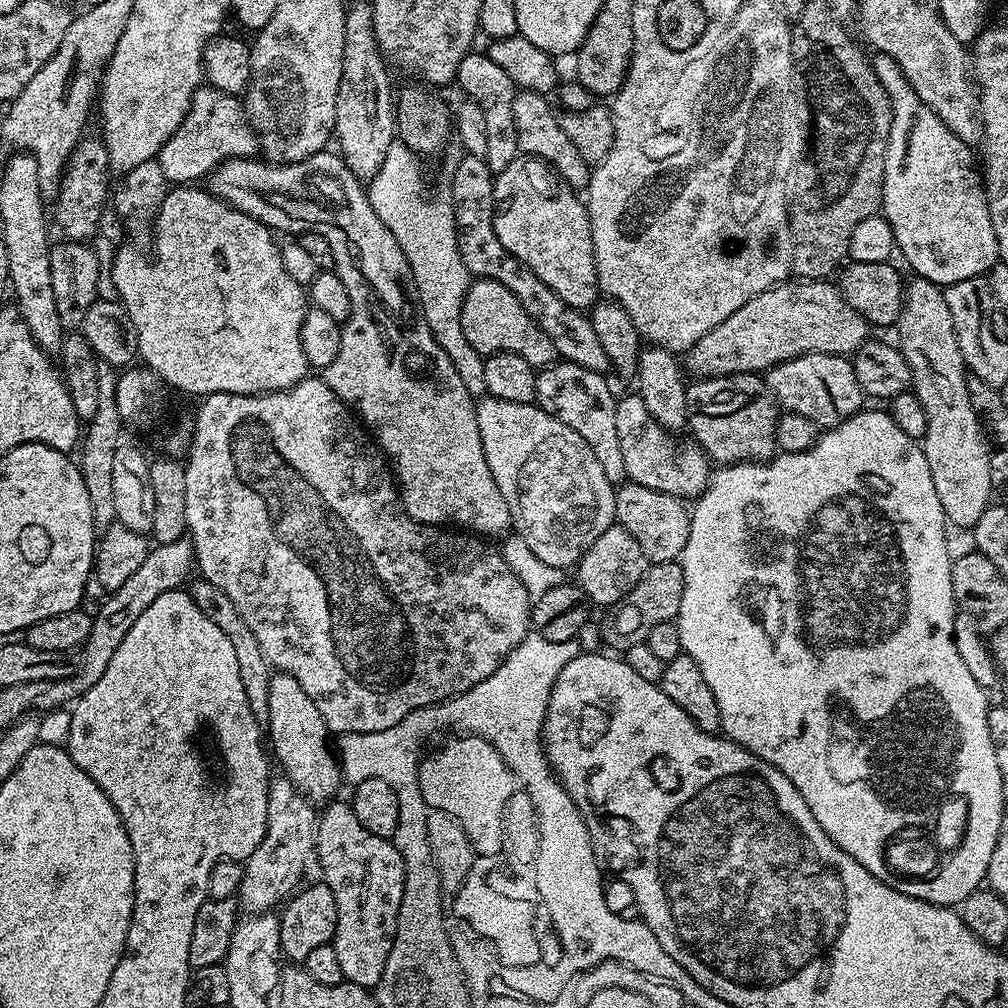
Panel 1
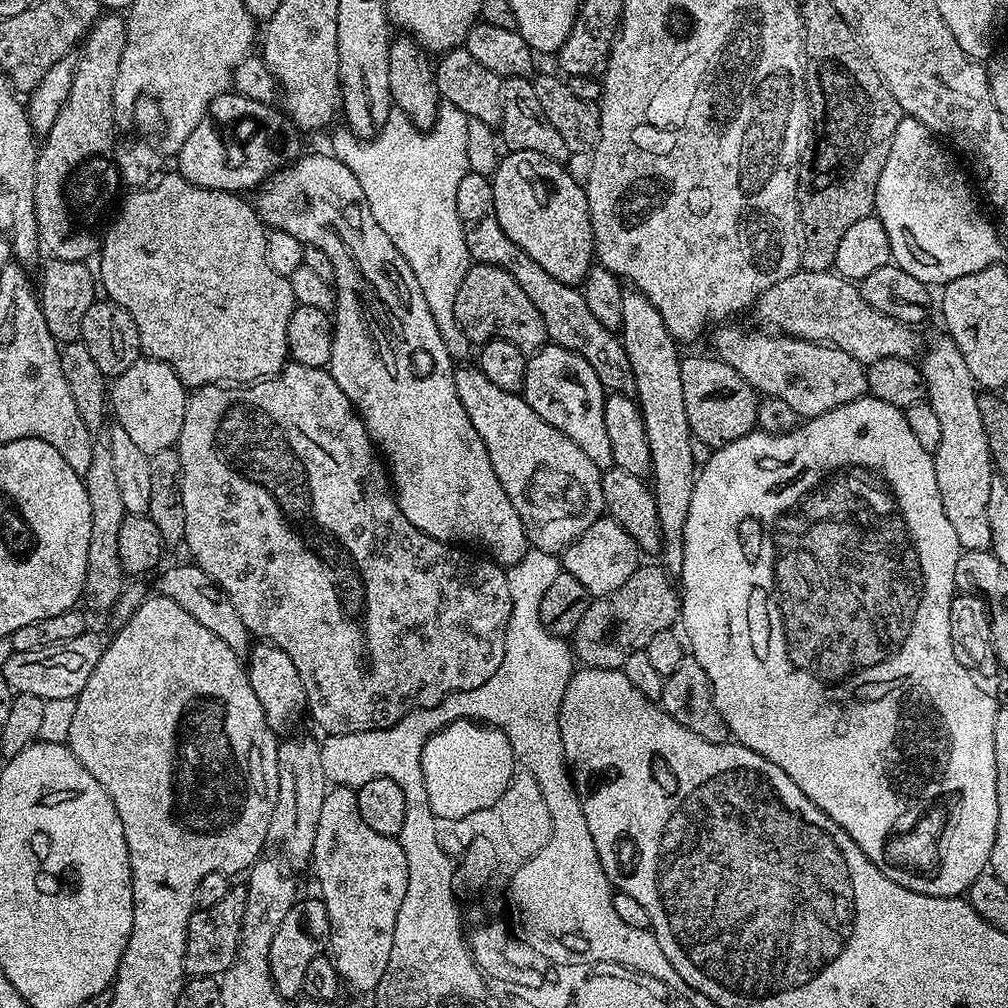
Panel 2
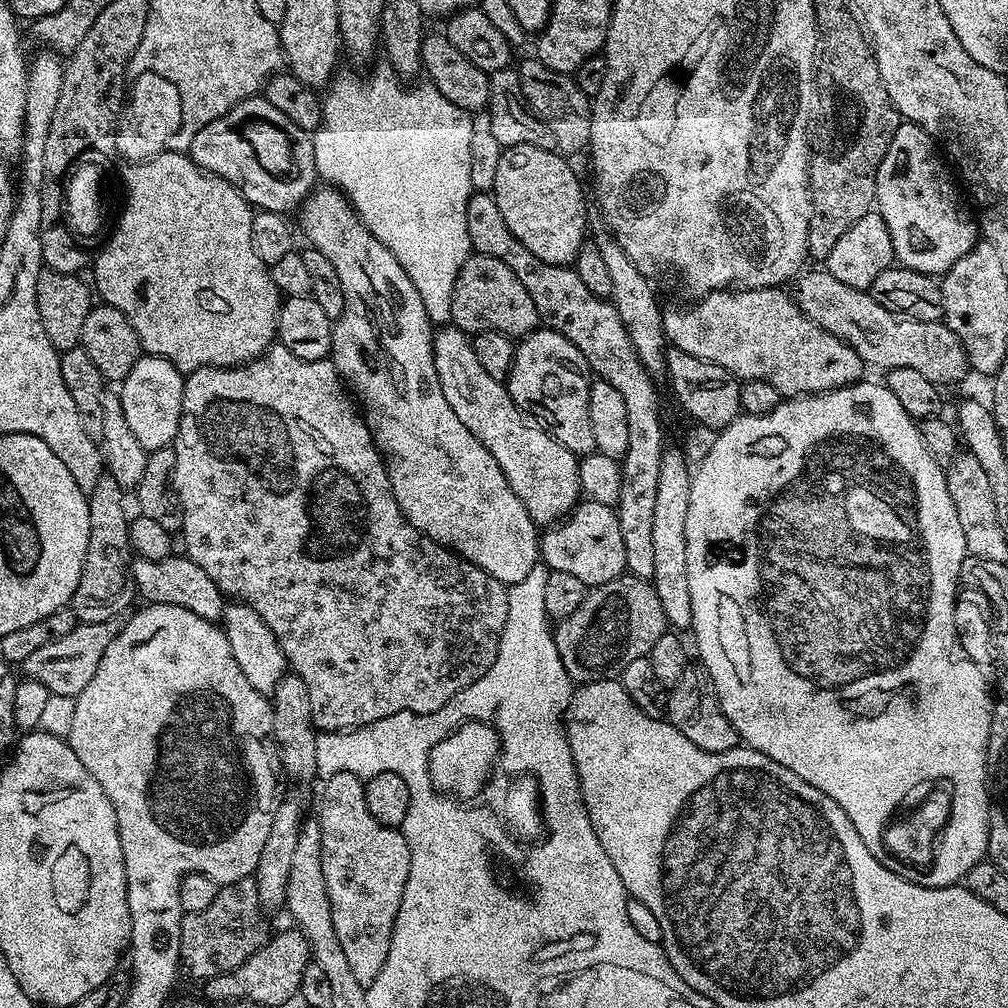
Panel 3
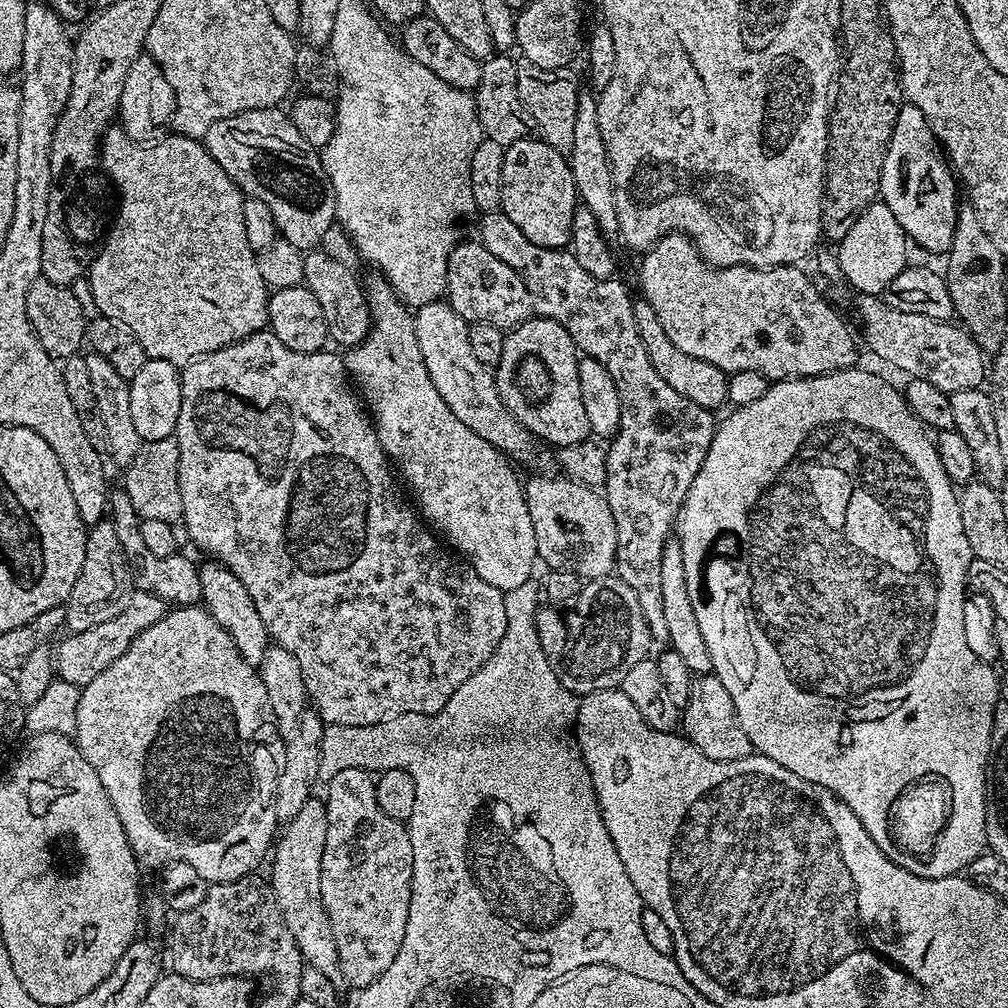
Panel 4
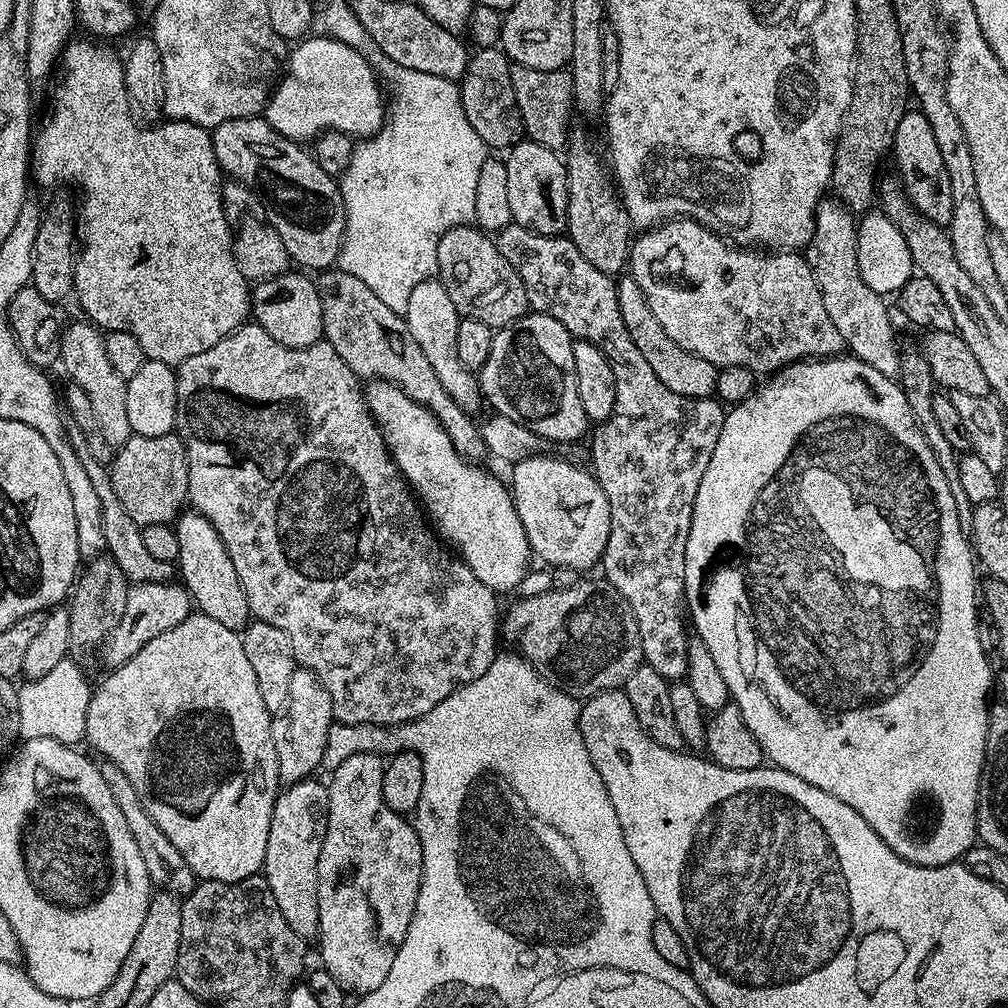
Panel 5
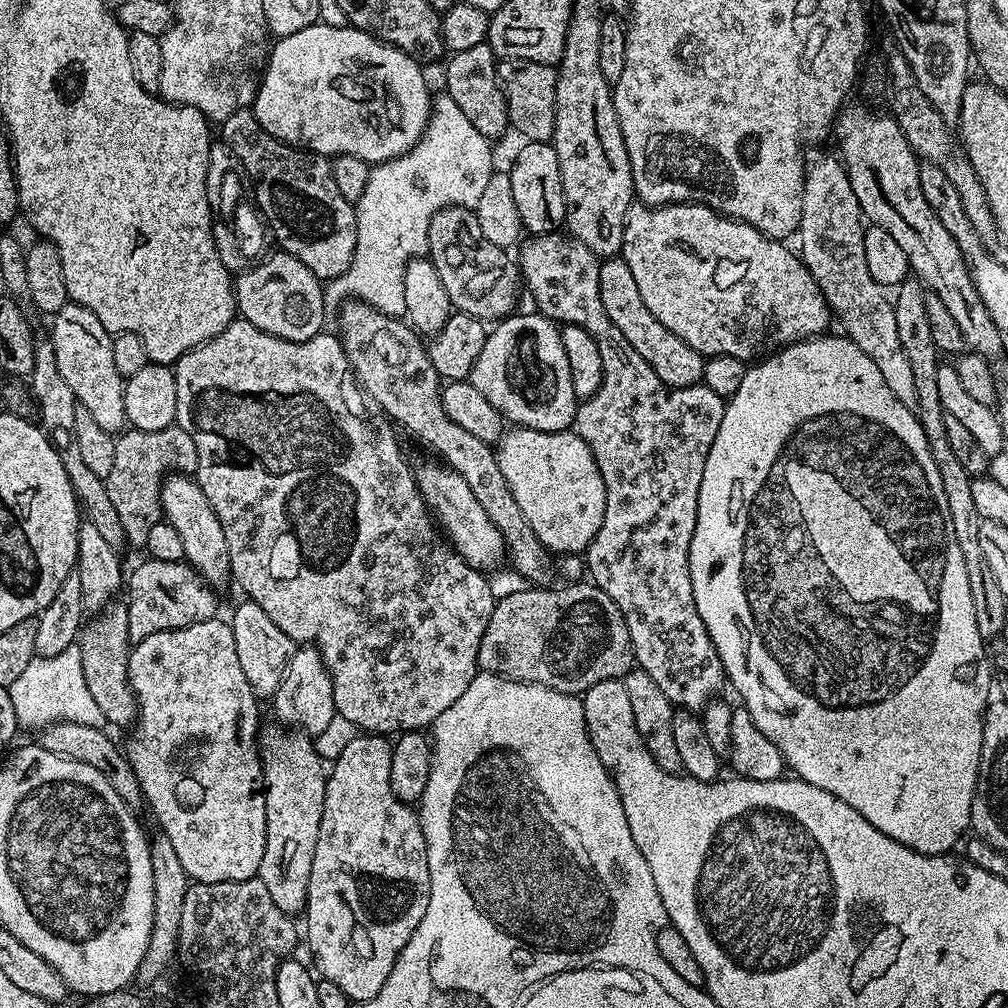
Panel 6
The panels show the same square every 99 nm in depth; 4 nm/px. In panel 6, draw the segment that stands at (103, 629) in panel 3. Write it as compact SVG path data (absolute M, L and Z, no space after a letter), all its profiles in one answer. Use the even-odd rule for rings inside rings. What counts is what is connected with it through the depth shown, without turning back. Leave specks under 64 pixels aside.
M151 558L137 566L126 580L128 605L128 638L133 645L141 644L150 634L178 630L217 615L217 593L184 560L162 562Z

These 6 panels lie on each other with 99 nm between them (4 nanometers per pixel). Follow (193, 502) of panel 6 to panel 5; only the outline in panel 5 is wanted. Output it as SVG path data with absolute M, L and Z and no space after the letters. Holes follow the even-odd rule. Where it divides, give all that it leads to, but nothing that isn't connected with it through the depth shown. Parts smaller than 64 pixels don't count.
M195 510L181 511L174 527L178 534L178 576L192 595L195 607L203 615L214 618L214 622L222 622L222 626L237 630L247 628L250 613L246 590L242 590L242 582L238 582L238 570L234 570L234 562L230 562L230 554L222 538L218 538L218 530Z

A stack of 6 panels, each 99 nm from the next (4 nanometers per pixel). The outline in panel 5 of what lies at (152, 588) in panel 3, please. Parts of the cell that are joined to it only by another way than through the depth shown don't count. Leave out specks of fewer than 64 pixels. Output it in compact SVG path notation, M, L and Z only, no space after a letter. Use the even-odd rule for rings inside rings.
M69 423L67 430L68 441L74 446L74 454L78 454L82 466L86 466L86 474L90 474L90 482L94 486L94 491L98 493L98 499L102 501L102 527L106 533L107 555L112 556L114 562L118 562L122 574L132 584L169 583L174 576L173 562L158 562L158 558L152 557L147 552L146 546L142 546L141 527L134 522L134 518L130 518L130 514L126 514L122 502L118 502L118 494L114 494L111 471L105 465L100 464L98 458L94 458L94 454L90 454L90 446L86 446L86 438L82 434L82 430L78 430L76 424Z

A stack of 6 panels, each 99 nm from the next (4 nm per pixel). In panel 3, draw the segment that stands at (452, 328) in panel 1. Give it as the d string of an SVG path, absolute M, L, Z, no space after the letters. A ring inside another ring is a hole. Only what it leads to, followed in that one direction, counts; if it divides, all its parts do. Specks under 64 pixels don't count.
M380 62L380 65L369 76L359 76L354 69L343 68L341 67L335 73L327 89L328 97L326 95L323 97L320 126L311 133L316 175L321 181L327 182L331 187L339 188L347 196L348 201L352 203L352 209L358 213L360 221L367 226L370 234L374 234L374 238L378 238L378 242L382 242L382 246L386 246L386 250L390 250L394 258L402 262L402 270L410 274L410 282L414 282L414 290L418 290L418 298L422 298L422 306L426 306L426 314L433 325L447 325L452 318L454 282L458 282L458 270L462 270L468 257L473 255L470 230L466 230L466 206L474 191L470 182L470 142L474 131L473 117L458 106L454 106L454 102L450 102L450 98L443 96L431 82L423 82L424 84L418 85L416 89L407 88L404 85L407 83L387 62Z

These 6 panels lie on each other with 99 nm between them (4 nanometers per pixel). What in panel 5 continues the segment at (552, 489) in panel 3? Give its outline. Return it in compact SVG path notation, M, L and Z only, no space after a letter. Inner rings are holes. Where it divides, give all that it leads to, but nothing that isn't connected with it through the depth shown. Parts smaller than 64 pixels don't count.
M439 279L423 280L414 286L410 294L410 306L402 313L404 321L408 324L410 334L414 334L414 342L422 346L426 358L430 358L430 366L434 366L434 374L438 374L438 382L446 386L446 394L464 411L472 414L475 408L482 404L482 393L477 373L466 367L462 358L458 358L458 326L461 314L450 302L450 294L446 294L444 285Z

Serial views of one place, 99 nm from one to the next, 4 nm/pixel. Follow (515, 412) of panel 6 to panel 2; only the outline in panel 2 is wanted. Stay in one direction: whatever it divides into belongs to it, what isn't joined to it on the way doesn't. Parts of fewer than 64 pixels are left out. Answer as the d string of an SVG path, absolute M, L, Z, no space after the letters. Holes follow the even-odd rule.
M545 344L528 356L522 395L538 418L562 430L562 434L566 434L566 438L570 438L570 442L574 442L574 446L578 446L596 468L613 467L614 450L610 450L610 437L606 435L606 389L602 382L598 382L598 374L594 374L594 366L590 366L586 358L557 344Z

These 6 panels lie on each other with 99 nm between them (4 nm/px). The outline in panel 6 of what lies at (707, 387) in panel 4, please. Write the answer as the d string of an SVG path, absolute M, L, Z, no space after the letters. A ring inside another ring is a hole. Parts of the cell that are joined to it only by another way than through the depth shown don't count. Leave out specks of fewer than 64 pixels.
M623 255L613 256L605 259L600 265L598 274L598 290L602 294L602 307L606 310L606 315L618 330L622 330L622 338L646 358L650 370L658 374L661 384L666 385L673 390L689 388L695 384L701 383L705 357L700 355L698 350L686 346L678 334L666 330L650 310L642 302L642 293L638 290L634 282L634 274L630 274L630 266L626 266Z

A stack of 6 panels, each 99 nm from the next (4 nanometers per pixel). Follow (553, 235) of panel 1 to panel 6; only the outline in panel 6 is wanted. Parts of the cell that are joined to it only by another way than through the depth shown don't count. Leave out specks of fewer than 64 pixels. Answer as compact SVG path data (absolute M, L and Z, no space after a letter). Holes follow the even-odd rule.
M524 142L516 152L516 165L508 177L514 190L521 225L532 234L552 234L564 224L564 191L558 170L558 154L548 142ZM529 228L529 229L528 229Z

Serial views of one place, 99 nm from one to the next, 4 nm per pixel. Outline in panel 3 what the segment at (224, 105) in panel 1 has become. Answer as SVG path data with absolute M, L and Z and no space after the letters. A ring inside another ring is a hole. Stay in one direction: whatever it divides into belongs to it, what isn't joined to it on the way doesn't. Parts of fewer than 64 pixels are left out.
M260 94L238 102L225 116L210 122L210 126L202 126L202 130L194 134L190 155L198 167L233 184L256 210L295 213L318 184L311 135L294 126L278 106L270 106Z

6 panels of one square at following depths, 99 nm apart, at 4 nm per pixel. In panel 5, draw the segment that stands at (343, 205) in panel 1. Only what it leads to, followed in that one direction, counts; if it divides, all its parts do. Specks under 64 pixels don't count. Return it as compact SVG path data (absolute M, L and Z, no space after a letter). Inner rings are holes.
M385 380L367 381L364 400L380 427L396 468L422 501L423 511L435 531L492 592L514 591L523 582L528 560L531 561L533 555L526 530L522 530L522 518L518 518L518 510L512 504L509 485L480 470L479 463L460 456L436 415L414 402L397 384Z

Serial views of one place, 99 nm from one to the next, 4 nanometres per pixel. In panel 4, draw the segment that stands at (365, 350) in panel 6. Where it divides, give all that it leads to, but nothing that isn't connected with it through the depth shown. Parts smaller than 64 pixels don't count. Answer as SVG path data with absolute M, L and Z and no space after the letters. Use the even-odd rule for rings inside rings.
M312 250L305 255L302 266L303 287L308 288L310 294L318 298L318 306L322 306L329 341L333 345L341 344L344 350L355 348L368 337L368 329L372 326L364 285L361 277L356 277L338 257L320 251L324 250Z

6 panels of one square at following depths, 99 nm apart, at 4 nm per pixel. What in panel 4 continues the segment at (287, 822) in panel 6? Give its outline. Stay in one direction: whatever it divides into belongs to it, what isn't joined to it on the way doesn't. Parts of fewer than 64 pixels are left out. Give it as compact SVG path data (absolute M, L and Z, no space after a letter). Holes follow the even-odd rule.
M313 798L290 818L288 824L283 825L278 839L270 852L270 864L272 860L272 876L270 883L272 893L278 902L278 910L282 910L282 922L290 929L290 935L294 942L298 942L298 950L302 954L305 964L315 966L334 986L339 989L345 987L342 966L338 962L338 946L334 943L334 930L330 930L330 914L326 914L326 906L322 906L322 850L326 846L326 806L324 800Z

